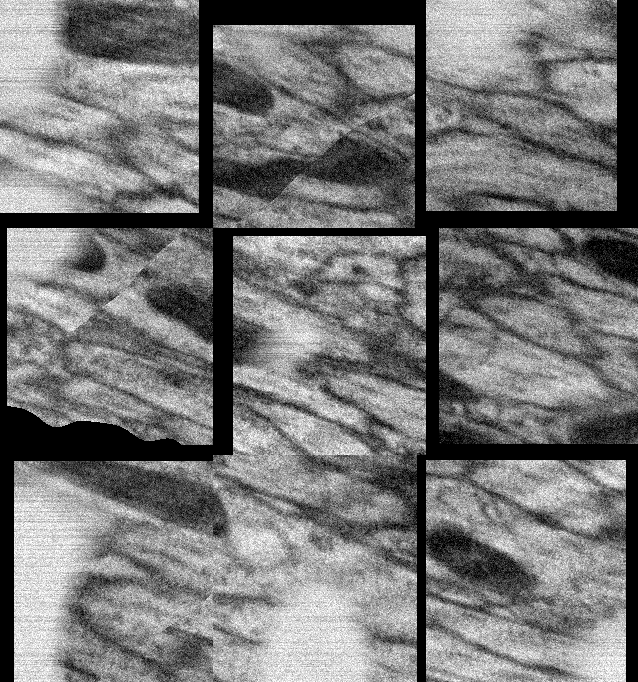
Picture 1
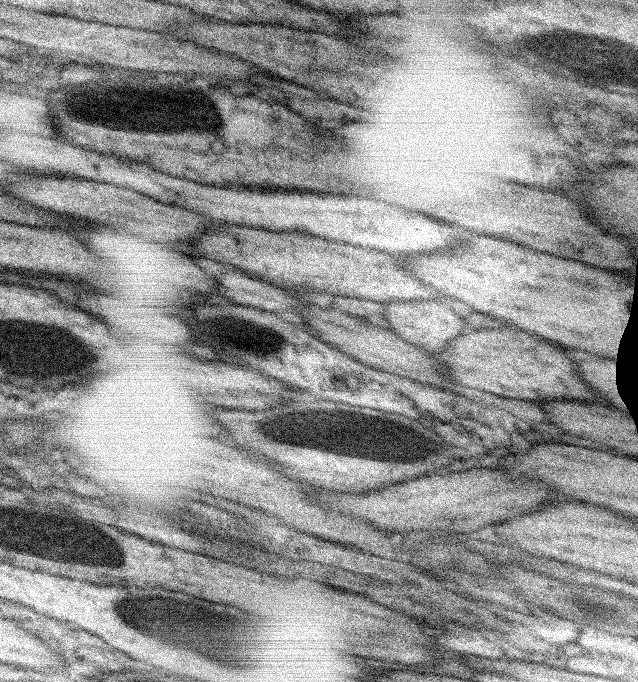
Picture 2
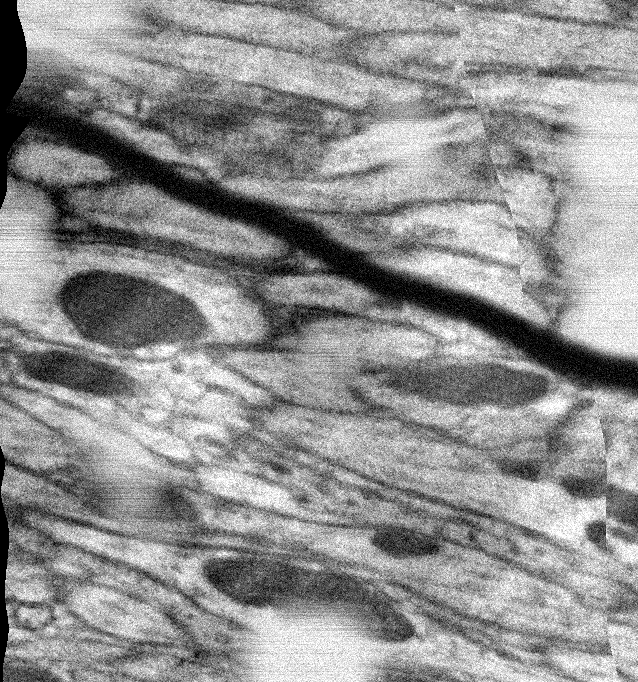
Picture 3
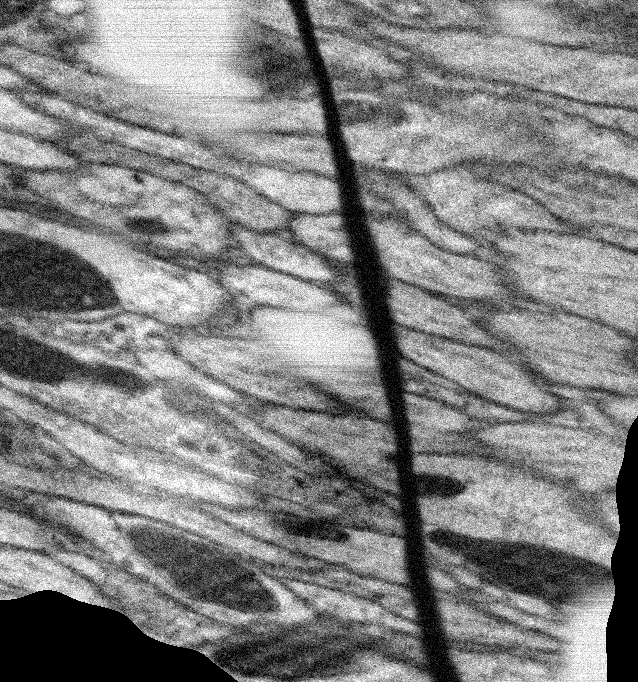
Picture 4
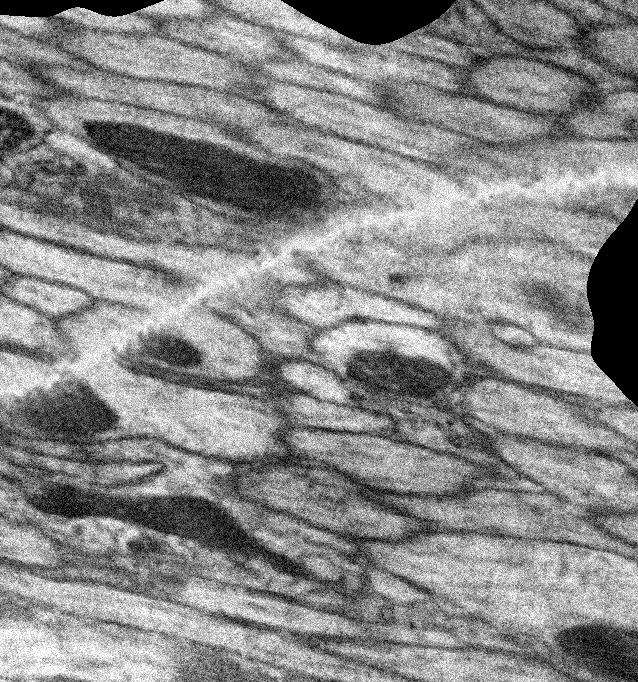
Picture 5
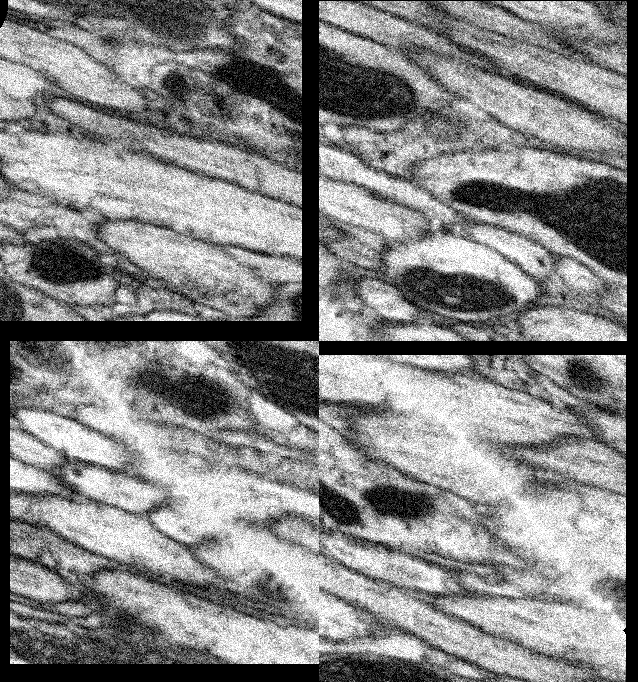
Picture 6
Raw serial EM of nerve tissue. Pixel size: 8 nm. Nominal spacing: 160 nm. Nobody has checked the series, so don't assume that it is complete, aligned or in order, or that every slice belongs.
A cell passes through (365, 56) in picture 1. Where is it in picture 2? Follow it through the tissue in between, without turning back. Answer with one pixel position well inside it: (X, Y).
(429, 324)

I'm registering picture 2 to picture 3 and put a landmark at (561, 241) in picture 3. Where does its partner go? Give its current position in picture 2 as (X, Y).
(500, 281)

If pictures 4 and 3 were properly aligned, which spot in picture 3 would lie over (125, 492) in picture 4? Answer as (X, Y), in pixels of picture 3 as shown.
(239, 530)

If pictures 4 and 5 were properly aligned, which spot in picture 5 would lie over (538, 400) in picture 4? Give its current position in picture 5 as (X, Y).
(583, 483)

